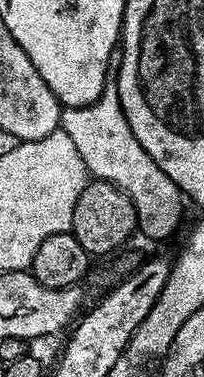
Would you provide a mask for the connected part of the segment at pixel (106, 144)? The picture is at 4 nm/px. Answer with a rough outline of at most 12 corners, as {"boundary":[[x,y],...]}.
{"boundary":[[114,47],[94,103],[65,108],[93,178],[133,201],[140,235],[172,236],[182,191],[132,133]]}

